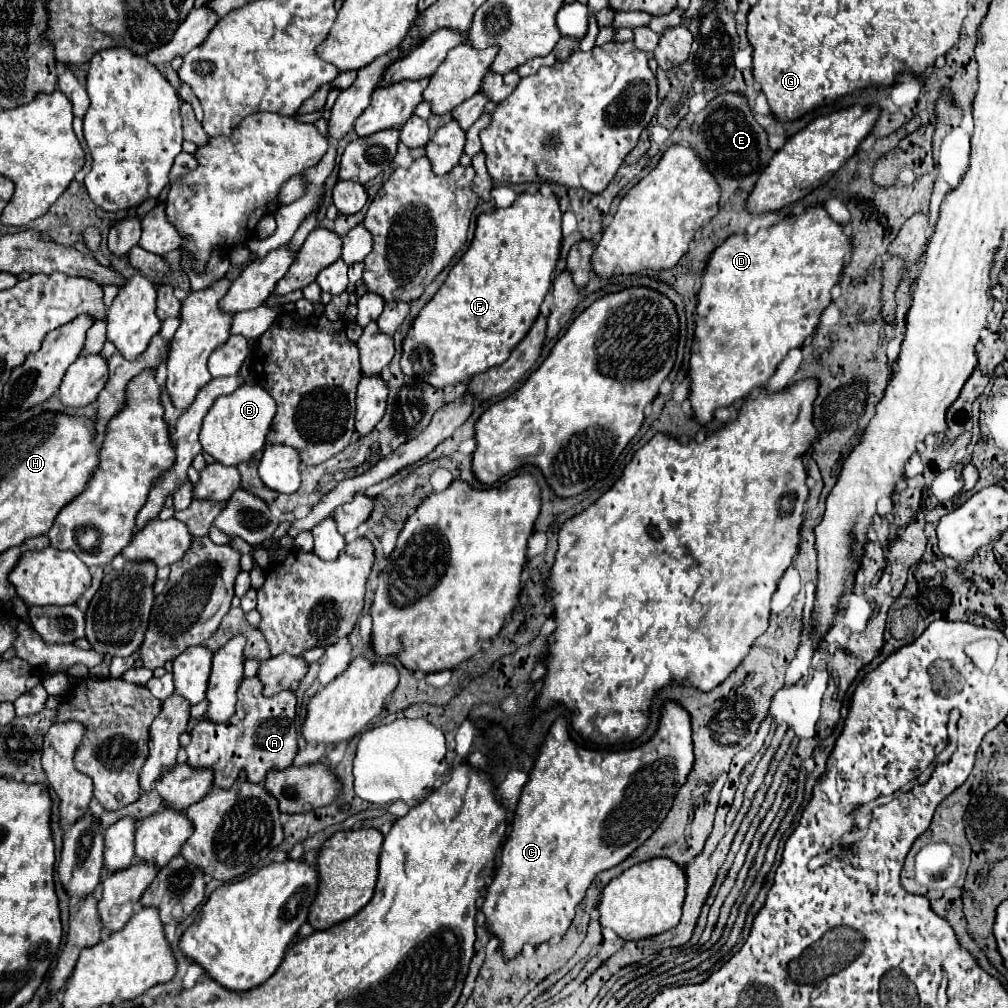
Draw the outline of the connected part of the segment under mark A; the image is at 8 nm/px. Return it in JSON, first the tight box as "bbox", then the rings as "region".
{"bbox":[185,677,297,789],"region":[[[257,677],[243,679],[237,689],[235,713],[229,721],[213,725],[211,721],[201,719],[191,729],[191,741],[185,747],[187,763],[195,769],[211,769],[213,785],[221,789],[231,789],[239,781],[241,771],[245,771],[247,781],[263,783],[271,769],[287,769],[297,755],[295,705],[297,697],[293,691],[263,697],[261,681],[257,681]]]}

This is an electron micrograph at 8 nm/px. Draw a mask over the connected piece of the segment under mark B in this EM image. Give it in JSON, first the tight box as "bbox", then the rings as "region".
{"bbox":[199,383,275,465],"region":[[[245,383],[231,395],[221,395],[213,401],[199,433],[203,451],[221,465],[239,465],[243,461],[249,461],[253,453],[265,445],[265,437],[273,417],[275,401],[269,397],[269,393],[261,385]]]}

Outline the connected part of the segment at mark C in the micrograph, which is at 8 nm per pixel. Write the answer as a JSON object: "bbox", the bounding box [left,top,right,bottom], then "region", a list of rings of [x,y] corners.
{"bbox":[481,703,693,961],"region":[[[665,703],[659,731],[651,739],[651,743],[645,743],[645,745],[635,747],[635,749],[629,749],[629,751],[591,751],[591,749],[579,747],[577,743],[573,743],[569,739],[565,719],[557,719],[553,723],[553,727],[549,729],[549,733],[545,737],[545,743],[541,747],[541,753],[539,753],[539,757],[537,757],[531,773],[529,773],[529,781],[527,781],[527,785],[521,791],[521,797],[519,797],[519,803],[517,803],[517,809],[515,809],[515,817],[511,821],[511,833],[509,833],[509,837],[507,837],[503,849],[501,849],[501,865],[497,867],[497,875],[493,877],[493,883],[487,887],[487,895],[485,895],[485,901],[481,905],[481,911],[485,913],[485,919],[487,919],[487,929],[489,929],[491,935],[495,935],[499,939],[499,951],[503,953],[503,959],[505,961],[515,959],[523,951],[523,945],[525,943],[537,947],[541,943],[547,943],[553,937],[563,937],[567,933],[567,929],[569,929],[569,925],[573,921],[573,915],[575,915],[575,907],[585,897],[585,891],[587,891],[589,883],[595,879],[597,873],[619,865],[643,841],[649,839],[649,835],[659,827],[659,823],[669,813],[671,803],[675,799],[675,793],[685,783],[685,777],[689,775],[689,769],[691,767],[693,767],[693,741],[691,741],[689,713],[685,713],[685,709],[681,709],[679,705],[673,705],[673,703]]]}

